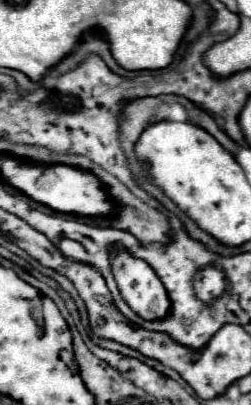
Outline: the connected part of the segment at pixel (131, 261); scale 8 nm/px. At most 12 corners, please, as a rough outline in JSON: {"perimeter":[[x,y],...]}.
{"perimeter":[[127,251],[111,255],[125,303],[143,319],[171,307],[159,275]]}

